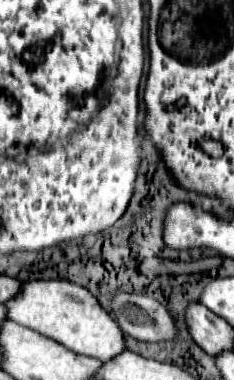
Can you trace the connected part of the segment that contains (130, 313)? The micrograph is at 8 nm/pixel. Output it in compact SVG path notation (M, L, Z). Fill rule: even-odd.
M117 293L111 301L119 327L139 341L167 341L175 337L175 323L169 311L147 295Z

